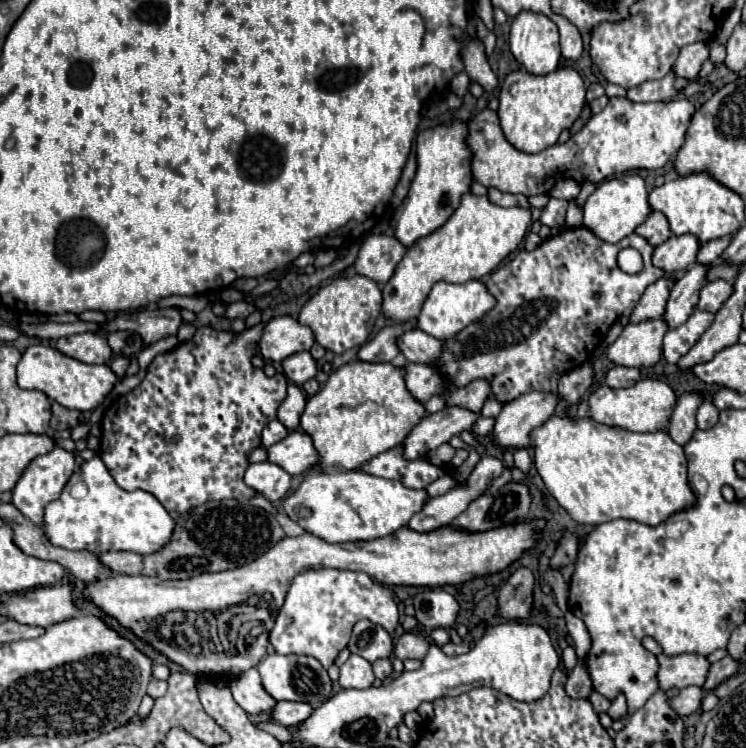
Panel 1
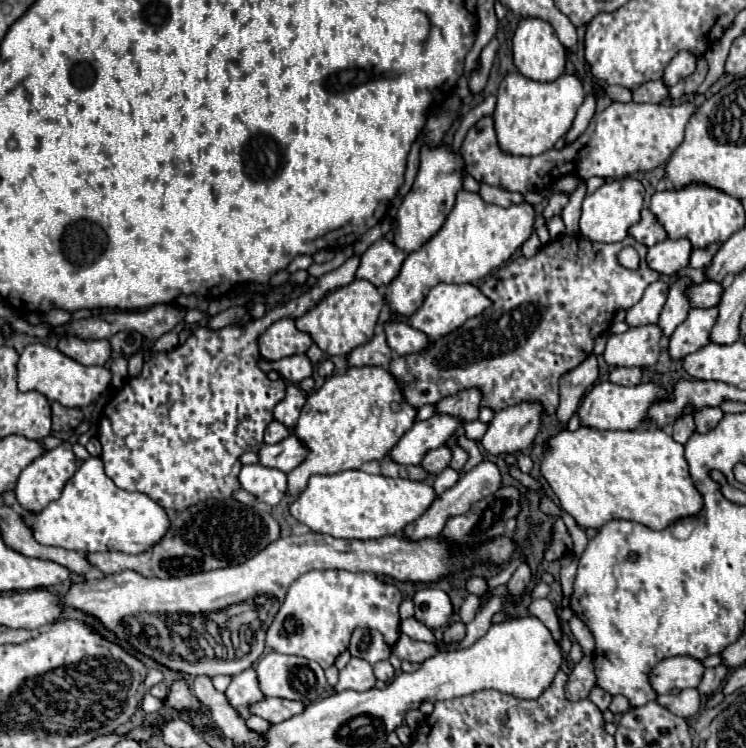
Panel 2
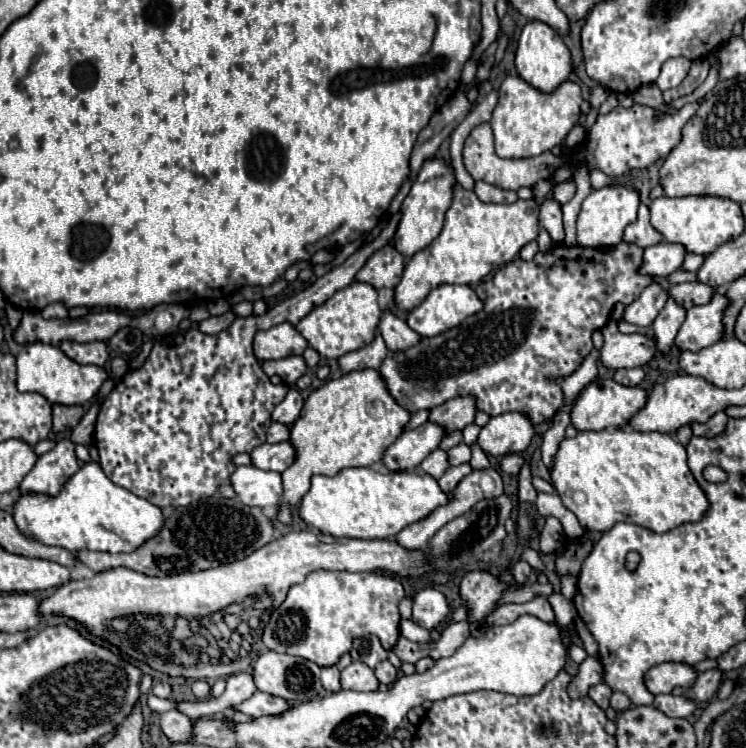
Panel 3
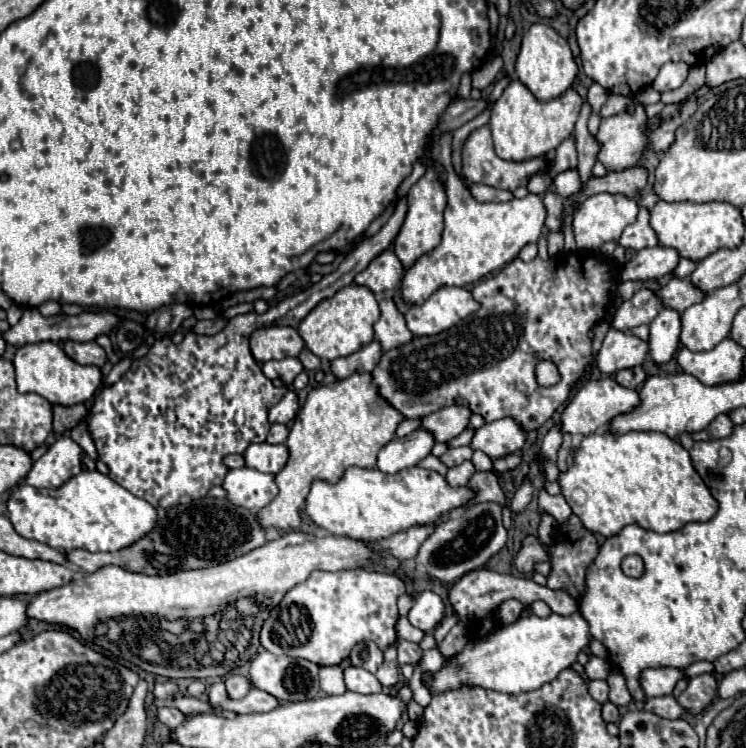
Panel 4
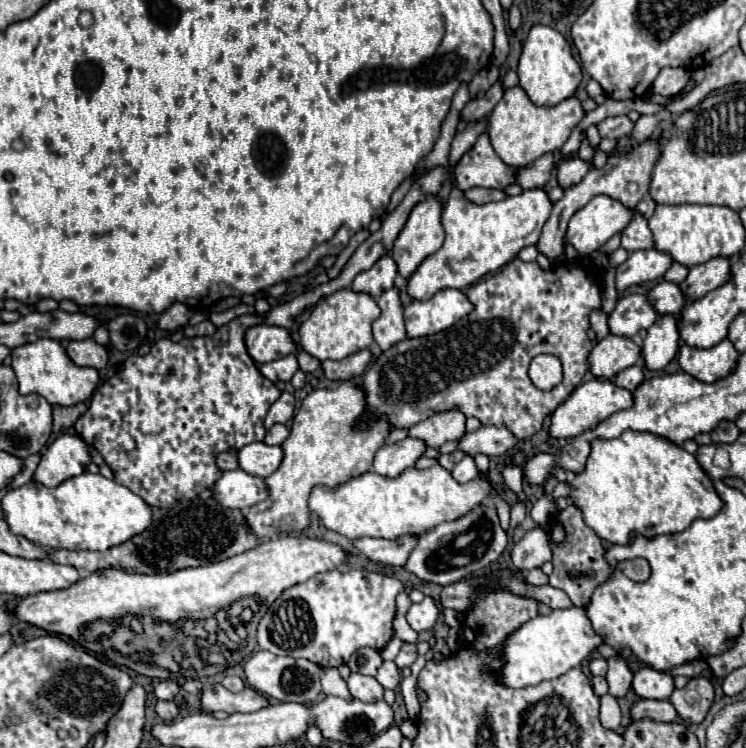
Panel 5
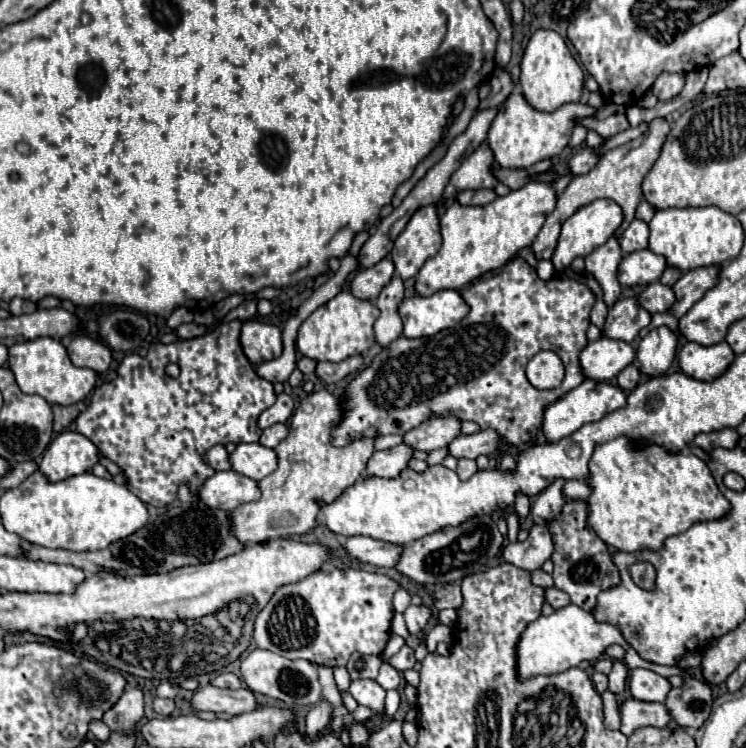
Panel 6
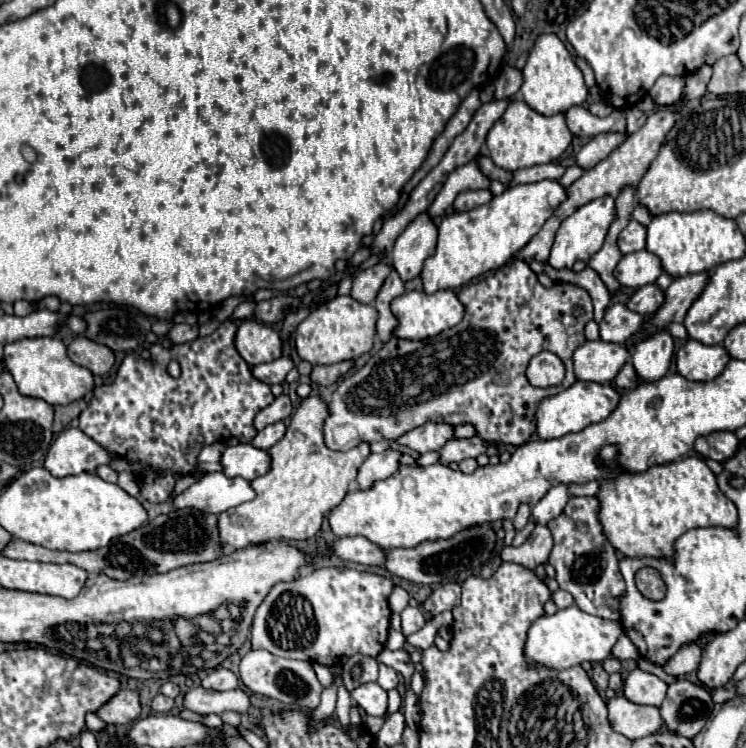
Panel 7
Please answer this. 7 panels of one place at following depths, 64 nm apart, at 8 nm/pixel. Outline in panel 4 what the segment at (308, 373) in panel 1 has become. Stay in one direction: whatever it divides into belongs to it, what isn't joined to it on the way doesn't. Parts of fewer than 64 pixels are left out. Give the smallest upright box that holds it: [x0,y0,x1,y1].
[262,358,304,384]

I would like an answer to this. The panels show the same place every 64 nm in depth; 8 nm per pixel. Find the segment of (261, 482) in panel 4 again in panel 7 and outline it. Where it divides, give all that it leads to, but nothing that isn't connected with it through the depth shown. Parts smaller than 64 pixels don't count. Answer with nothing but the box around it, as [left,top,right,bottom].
[174,472,256,514]

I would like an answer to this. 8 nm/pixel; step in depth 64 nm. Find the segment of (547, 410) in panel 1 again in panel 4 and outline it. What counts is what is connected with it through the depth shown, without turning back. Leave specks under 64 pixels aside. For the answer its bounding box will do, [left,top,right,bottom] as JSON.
[470,418,526,460]

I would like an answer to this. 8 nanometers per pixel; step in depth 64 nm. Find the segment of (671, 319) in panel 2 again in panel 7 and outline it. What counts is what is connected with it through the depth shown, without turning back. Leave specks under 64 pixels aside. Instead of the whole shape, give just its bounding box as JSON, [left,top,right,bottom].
[632,332,674,382]

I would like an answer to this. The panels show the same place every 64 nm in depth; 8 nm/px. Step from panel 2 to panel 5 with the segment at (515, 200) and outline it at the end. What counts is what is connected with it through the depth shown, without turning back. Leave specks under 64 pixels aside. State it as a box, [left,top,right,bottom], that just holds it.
[466,188,506,204]

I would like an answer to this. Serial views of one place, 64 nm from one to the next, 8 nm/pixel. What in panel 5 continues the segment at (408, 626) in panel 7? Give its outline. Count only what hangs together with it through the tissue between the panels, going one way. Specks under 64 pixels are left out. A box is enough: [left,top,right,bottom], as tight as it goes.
[406,596,440,632]

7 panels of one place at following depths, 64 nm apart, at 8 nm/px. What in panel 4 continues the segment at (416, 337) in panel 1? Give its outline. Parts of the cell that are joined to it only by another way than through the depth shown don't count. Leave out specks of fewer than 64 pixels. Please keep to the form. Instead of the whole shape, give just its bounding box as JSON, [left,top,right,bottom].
[374,300,414,350]

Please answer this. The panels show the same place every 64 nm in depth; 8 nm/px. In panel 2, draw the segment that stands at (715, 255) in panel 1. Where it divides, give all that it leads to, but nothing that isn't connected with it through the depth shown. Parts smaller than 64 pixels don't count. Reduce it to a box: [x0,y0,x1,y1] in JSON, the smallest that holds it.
[690,246,718,268]

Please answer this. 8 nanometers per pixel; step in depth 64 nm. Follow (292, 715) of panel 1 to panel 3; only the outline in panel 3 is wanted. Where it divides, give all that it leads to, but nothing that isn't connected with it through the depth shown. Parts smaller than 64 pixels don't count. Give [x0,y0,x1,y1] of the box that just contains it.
[236,692,290,716]

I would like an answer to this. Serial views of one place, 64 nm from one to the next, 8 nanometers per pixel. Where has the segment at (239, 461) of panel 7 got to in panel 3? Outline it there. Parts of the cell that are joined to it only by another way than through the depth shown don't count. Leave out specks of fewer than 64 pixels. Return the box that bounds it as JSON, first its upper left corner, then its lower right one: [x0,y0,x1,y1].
[252,442,296,472]

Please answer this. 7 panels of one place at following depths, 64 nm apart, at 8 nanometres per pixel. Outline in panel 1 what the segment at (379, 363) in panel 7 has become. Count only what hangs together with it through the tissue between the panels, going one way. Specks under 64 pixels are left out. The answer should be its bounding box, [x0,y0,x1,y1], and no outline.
[404,226,666,402]

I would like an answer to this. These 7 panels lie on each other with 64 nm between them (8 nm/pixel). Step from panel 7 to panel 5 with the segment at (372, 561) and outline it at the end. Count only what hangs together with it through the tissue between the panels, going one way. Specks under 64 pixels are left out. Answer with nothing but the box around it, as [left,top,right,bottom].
[352,534,418,566]

